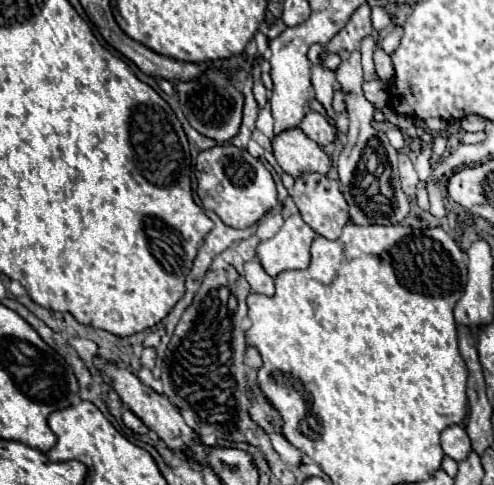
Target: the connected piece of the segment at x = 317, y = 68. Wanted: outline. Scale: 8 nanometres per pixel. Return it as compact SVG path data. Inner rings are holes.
M312 65L312 85L314 85L314 93L316 99L322 101L326 113L332 117L332 95L334 95L334 79L336 75L328 69L324 69L322 65Z

